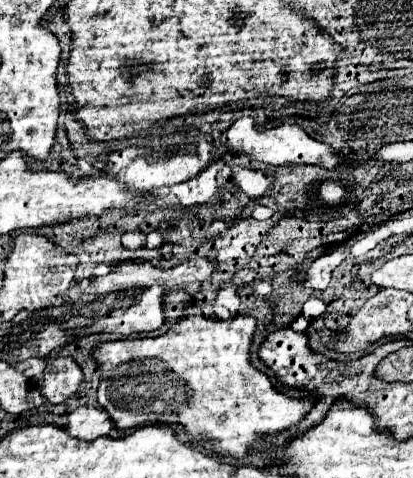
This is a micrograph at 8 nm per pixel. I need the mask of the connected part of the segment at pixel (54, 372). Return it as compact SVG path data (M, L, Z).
M48 358L42 396L50 404L62 404L78 392L82 384L82 370L72 358Z

